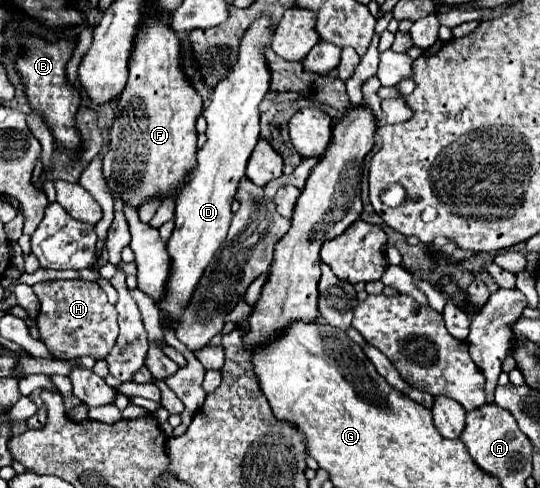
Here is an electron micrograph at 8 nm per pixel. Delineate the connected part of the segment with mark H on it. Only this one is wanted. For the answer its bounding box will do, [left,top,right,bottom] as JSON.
[34,281,118,359]

